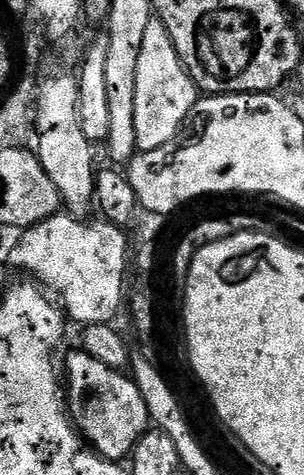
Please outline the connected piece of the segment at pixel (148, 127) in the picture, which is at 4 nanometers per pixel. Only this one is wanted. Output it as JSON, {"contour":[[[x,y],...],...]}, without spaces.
{"contour":[[[153,19],[146,26],[146,35],[142,42],[142,51],[138,58],[138,84],[134,94],[134,131],[138,131],[137,150],[141,153],[154,151],[154,147],[162,147],[178,135],[184,121],[190,115],[198,100],[198,86],[192,76],[186,71],[174,43],[170,39],[170,31],[158,19]]]}

